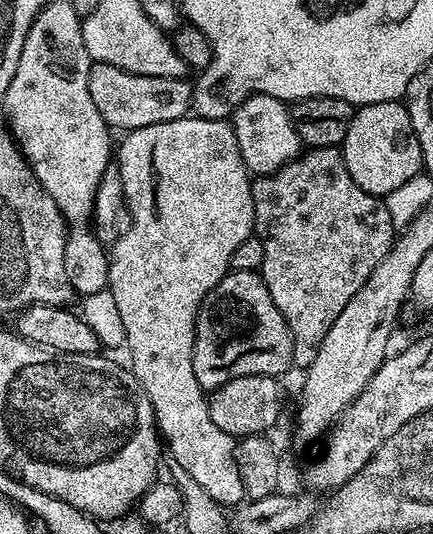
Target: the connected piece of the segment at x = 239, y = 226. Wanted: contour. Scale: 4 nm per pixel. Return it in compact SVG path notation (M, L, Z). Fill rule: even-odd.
M188 115L181 119L173 119L169 123L153 123L153 127L137 127L136 129L124 132L122 134L123 142L117 145L117 165L119 161L119 170L117 176L121 183L123 192L123 203L126 216L131 216L131 222L116 236L109 249L109 275L107 276L107 288L113 295L113 300L117 302L117 311L121 314L121 323L125 323L125 335L127 344L125 353L131 356L129 368L135 377L141 383L145 395L149 395L149 403L153 403L155 412L155 422L159 426L162 440L165 442L165 449L175 456L174 464L183 469L201 487L205 487L205 495L209 495L224 507L235 507L244 500L243 483L241 481L241 471L235 458L237 448L236 438L231 437L213 423L213 415L208 405L208 394L197 383L197 375L193 375L193 343L195 342L195 320L199 314L199 308L207 293L231 269L231 256L233 251L237 251L237 246L245 243L247 237L252 236L255 228L255 208L253 207L253 195L251 194L252 174L248 173L245 163L241 159L241 151L237 147L237 135L233 131L230 120L224 119L214 121Z

